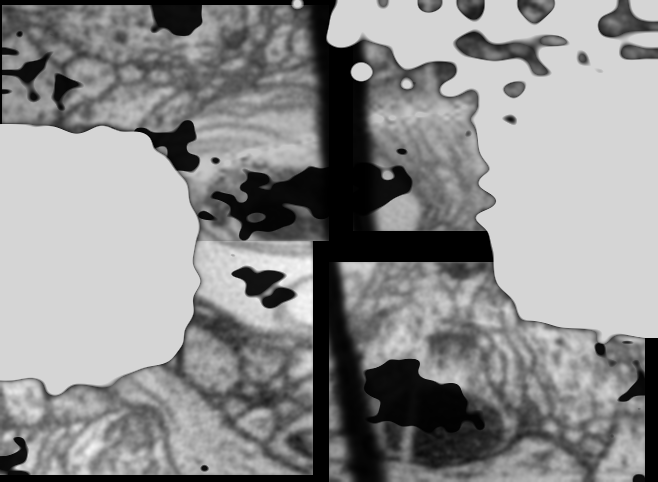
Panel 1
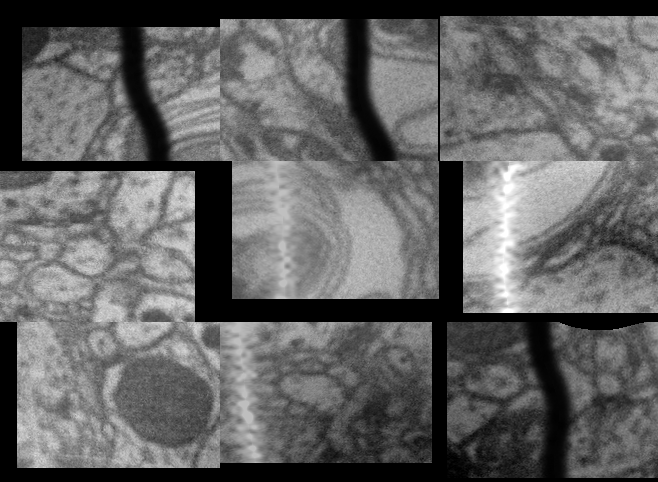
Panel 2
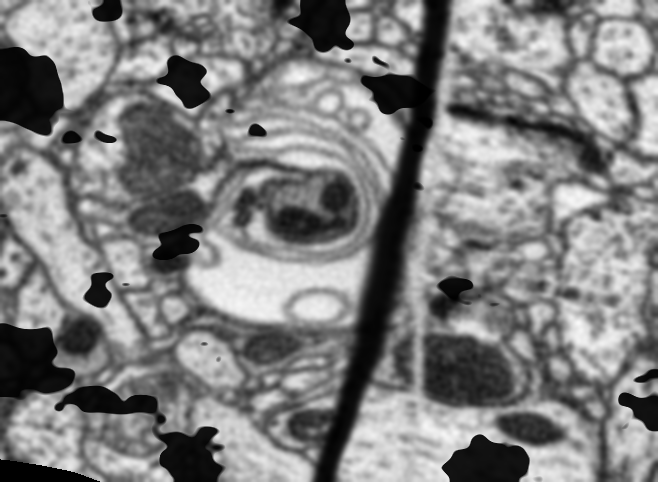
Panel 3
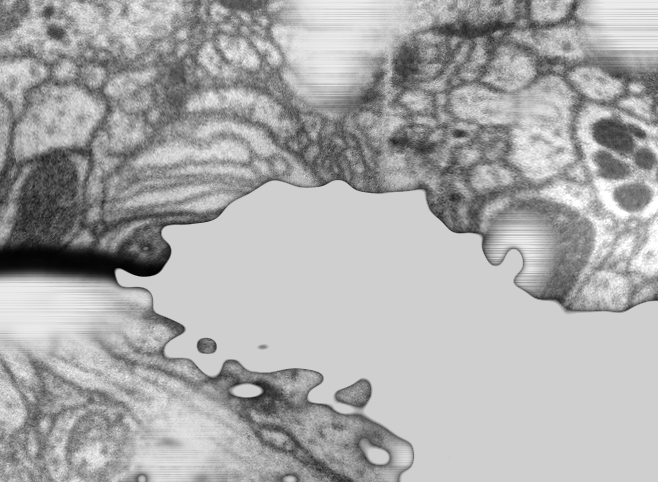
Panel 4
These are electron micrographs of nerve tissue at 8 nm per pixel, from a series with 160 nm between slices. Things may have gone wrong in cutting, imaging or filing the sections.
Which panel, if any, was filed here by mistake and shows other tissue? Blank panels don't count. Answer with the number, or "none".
none

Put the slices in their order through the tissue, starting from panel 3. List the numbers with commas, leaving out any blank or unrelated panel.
3, 1, 4, 2

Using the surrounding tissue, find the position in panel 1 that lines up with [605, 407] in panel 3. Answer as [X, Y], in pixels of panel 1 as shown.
[601, 437]

